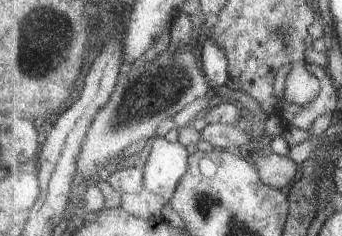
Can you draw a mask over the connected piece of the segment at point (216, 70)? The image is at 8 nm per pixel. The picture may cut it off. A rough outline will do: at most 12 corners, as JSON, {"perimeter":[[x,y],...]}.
{"perimeter":[[212,36],[203,45],[204,76],[217,88],[230,79],[227,53]]}

